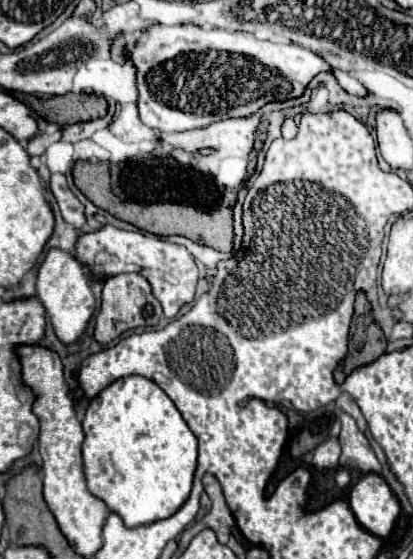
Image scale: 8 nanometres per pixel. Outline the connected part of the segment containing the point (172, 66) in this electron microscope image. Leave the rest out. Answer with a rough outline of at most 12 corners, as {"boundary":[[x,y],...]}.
{"boundary":[[154,25],[134,47],[140,119],[196,129],[300,97],[300,45]]}

